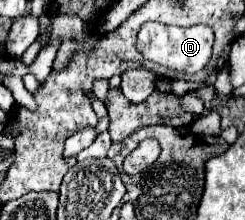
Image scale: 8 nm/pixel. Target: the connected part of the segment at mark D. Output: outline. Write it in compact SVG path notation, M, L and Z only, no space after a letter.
M147 22L139 29L137 35L137 51L157 63L159 67L165 67L169 71L175 71L179 75L195 75L209 63L212 56L213 32L209 26L195 25L192 27L179 27L159 22Z

